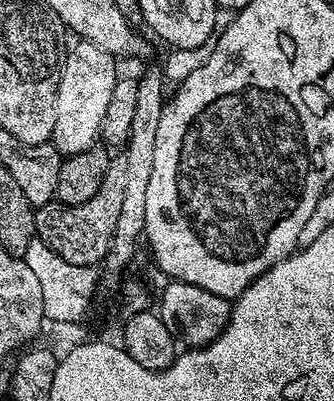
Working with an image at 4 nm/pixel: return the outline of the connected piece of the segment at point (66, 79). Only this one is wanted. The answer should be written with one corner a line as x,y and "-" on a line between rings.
78,39
75,42
71,49
69,46
65,50
56,91
56,127
52,144
63,158
99,144
104,115
108,112
108,102
112,100
112,87
116,87
120,76
120,70
114,66
117,65
115,58
108,51
96,47
91,41

